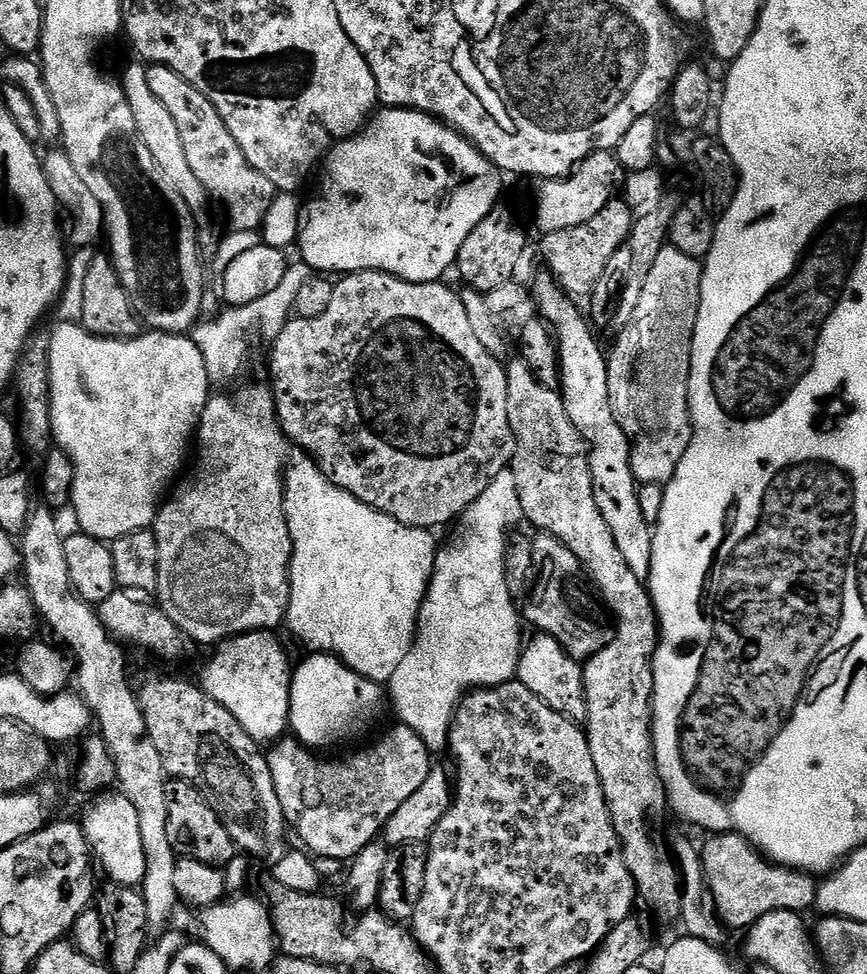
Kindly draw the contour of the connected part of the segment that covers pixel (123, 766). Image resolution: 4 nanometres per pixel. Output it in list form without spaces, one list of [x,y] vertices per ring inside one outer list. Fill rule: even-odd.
[[[36,506],[32,509],[32,515],[28,517],[28,525],[23,530],[22,539],[19,541],[18,547],[20,550],[20,556],[23,560],[22,567],[22,583],[25,588],[28,589],[28,593],[30,594],[30,598],[34,602],[34,606],[36,607],[37,615],[41,621],[44,620],[48,623],[48,628],[53,632],[54,635],[57,636],[58,639],[61,640],[59,643],[63,645],[65,649],[70,653],[72,651],[71,659],[75,661],[77,660],[80,665],[75,665],[74,668],[74,680],[80,683],[80,688],[78,687],[78,694],[82,699],[84,699],[84,703],[88,705],[88,709],[92,711],[92,715],[94,717],[95,723],[98,725],[99,735],[103,736],[104,741],[106,742],[106,746],[110,750],[110,754],[114,758],[114,762],[116,763],[116,784],[118,785],[119,791],[123,792],[126,798],[130,798],[130,803],[134,805],[134,811],[138,814],[138,827],[142,830],[142,850],[146,854],[146,870],[144,871],[144,878],[142,881],[142,893],[146,902],[146,918],[148,919],[148,928],[156,934],[163,933],[165,929],[169,927],[170,921],[173,919],[173,916],[176,914],[178,910],[178,901],[176,898],[176,891],[174,890],[174,866],[176,865],[178,857],[174,854],[174,850],[170,846],[170,837],[166,835],[166,806],[168,803],[166,802],[166,773],[164,767],[162,766],[162,754],[158,754],[158,750],[154,747],[154,742],[150,738],[150,734],[146,730],[146,718],[142,714],[142,710],[140,709],[140,701],[138,699],[137,693],[134,691],[133,685],[132,688],[128,685],[128,672],[124,669],[124,652],[125,649],[121,647],[119,643],[109,635],[108,631],[104,628],[104,624],[101,623],[97,609],[93,607],[91,604],[87,604],[85,600],[80,599],[79,596],[76,595],[75,590],[72,589],[72,583],[70,582],[70,572],[68,567],[66,566],[66,550],[64,549],[64,536],[62,535],[62,531],[60,532],[60,528],[56,525],[56,520],[54,517],[53,509],[47,506]]]

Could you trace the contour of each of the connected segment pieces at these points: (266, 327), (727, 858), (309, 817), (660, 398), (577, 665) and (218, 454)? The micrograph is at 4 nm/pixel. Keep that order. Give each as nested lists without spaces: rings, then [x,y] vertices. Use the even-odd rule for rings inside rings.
[[[289,263],[282,282],[264,297],[240,308],[229,307],[217,320],[205,319],[197,323],[190,333],[190,339],[196,343],[202,358],[208,363],[208,375],[213,381],[236,380],[243,374],[244,367],[248,364],[248,343],[251,342],[252,335],[260,328],[262,335],[275,338],[290,319],[294,298],[298,298],[298,290],[302,290],[302,286],[311,280],[313,275],[313,269],[305,263]]]
[[[718,832],[709,835],[707,839],[708,841],[700,848],[700,857],[706,874],[708,892],[712,895],[712,901],[716,904],[716,913],[720,916],[725,929],[748,930],[771,911],[792,911],[804,914],[807,908],[811,909],[815,905],[818,887],[815,875],[801,872],[798,868],[785,868],[782,864],[773,864],[760,849],[755,848],[746,837],[739,836],[737,832]]]
[[[397,723],[373,748],[364,748],[345,760],[319,760],[313,749],[304,747],[295,738],[281,738],[267,749],[266,755],[270,774],[274,778],[274,790],[278,794],[278,802],[282,802],[284,818],[289,829],[300,835],[305,849],[313,857],[325,856],[328,860],[351,861],[353,856],[363,850],[367,844],[377,839],[378,833],[388,819],[426,782],[434,767],[433,753],[406,725]]]
[[[666,246],[650,269],[634,314],[619,329],[616,345],[607,353],[610,410],[632,445],[632,472],[640,484],[667,484],[690,446],[688,391],[703,277],[701,261]]]
[[[543,634],[533,635],[533,640],[523,645],[520,665],[516,667],[516,680],[526,686],[550,710],[558,710],[568,720],[584,722],[588,719],[586,690],[584,689],[584,670],[579,660],[571,660],[564,647],[553,638]]]
[[[267,383],[240,388],[233,396],[209,395],[208,404],[204,407],[200,419],[200,427],[194,437],[194,460],[196,456],[197,464],[193,466],[192,473],[188,477],[185,475],[175,485],[171,495],[161,503],[154,525],[158,542],[158,582],[154,596],[166,618],[170,618],[170,622],[174,622],[174,626],[178,626],[178,630],[184,633],[189,641],[197,640],[200,644],[215,646],[221,640],[230,640],[234,636],[241,636],[244,632],[276,630],[279,624],[281,627],[285,623],[290,598],[288,568],[292,565],[292,539],[288,519],[284,513],[284,473],[286,461],[290,456],[288,448],[290,449],[290,444],[280,426],[280,419],[276,416],[276,403],[272,397],[271,387]]]

